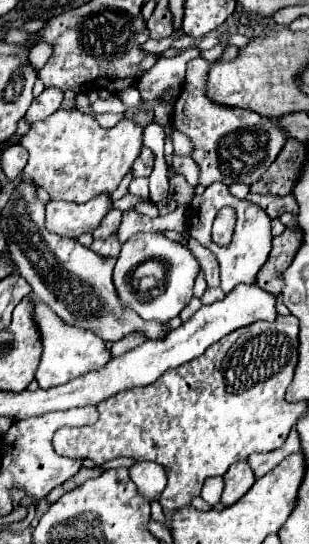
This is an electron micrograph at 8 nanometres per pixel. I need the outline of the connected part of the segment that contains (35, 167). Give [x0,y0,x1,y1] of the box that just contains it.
[19,109,143,203]

